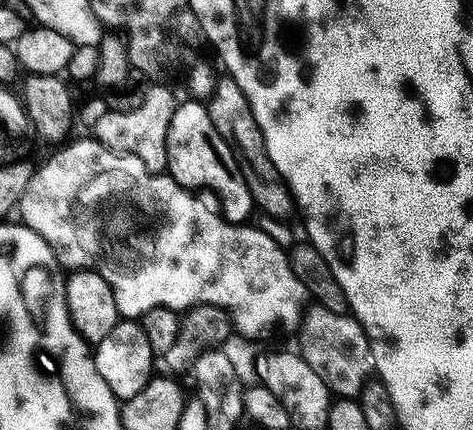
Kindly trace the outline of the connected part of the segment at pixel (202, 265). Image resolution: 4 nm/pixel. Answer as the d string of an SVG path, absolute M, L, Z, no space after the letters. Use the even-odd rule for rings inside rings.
M87 137L62 147L57 154L50 155L41 166L33 169L30 184L20 197L19 221L42 236L48 218L44 212L44 198L62 198L64 184L68 186L68 182L84 176L84 170L116 168L122 166L122 162L132 162L132 286L120 286L120 276L118 280L106 280L114 292L121 319L140 320L144 314L159 306L177 312L187 312L193 306L222 306L232 315L233 327L245 338L261 340L274 333L276 325L292 331L300 326L306 313L306 291L290 268L286 250L266 231L255 230L252 224L227 222L202 199L195 198L200 196L180 186L167 173L150 171L138 156L119 154L97 142L95 137Z

